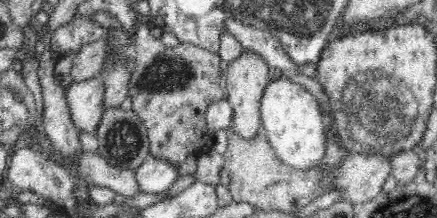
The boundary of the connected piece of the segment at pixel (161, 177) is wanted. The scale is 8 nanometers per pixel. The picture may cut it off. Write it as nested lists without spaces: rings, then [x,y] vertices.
[[[152,154],[138,166],[136,182],[142,193],[162,193],[180,177],[180,166],[169,165],[164,159],[158,159]]]

